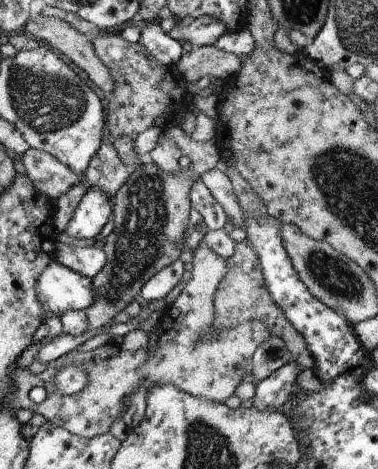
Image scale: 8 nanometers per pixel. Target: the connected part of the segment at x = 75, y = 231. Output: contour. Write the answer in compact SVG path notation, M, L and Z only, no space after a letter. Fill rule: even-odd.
M87 185L70 221L62 233L80 239L92 239L110 219L112 197L100 188Z

